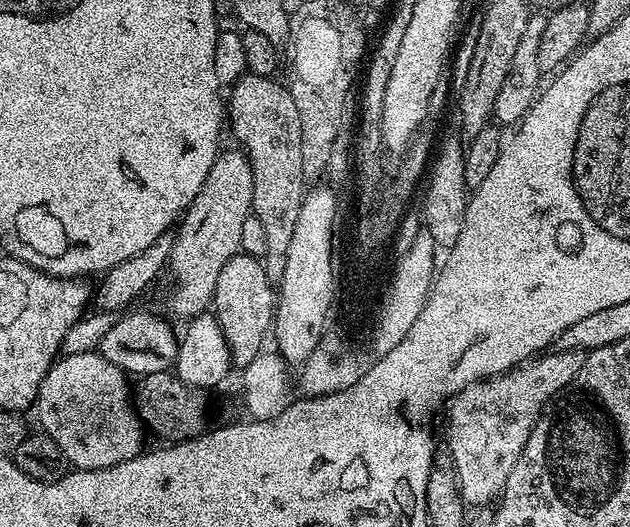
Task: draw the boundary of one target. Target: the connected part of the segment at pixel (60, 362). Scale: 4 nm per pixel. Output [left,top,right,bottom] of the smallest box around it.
[34,352,145,470]

